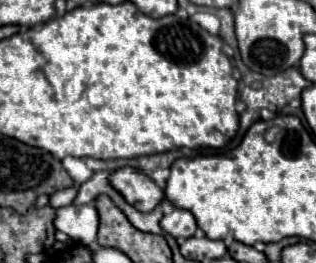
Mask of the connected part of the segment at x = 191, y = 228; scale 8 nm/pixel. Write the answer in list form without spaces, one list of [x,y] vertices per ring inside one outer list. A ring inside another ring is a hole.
[[[175,209],[173,213],[165,215],[161,219],[161,227],[165,233],[169,233],[175,239],[187,239],[197,233],[197,223],[193,213],[185,209]]]

